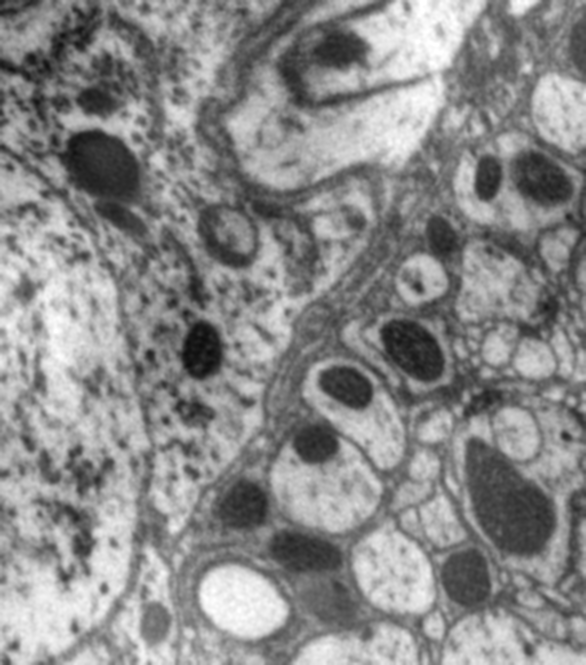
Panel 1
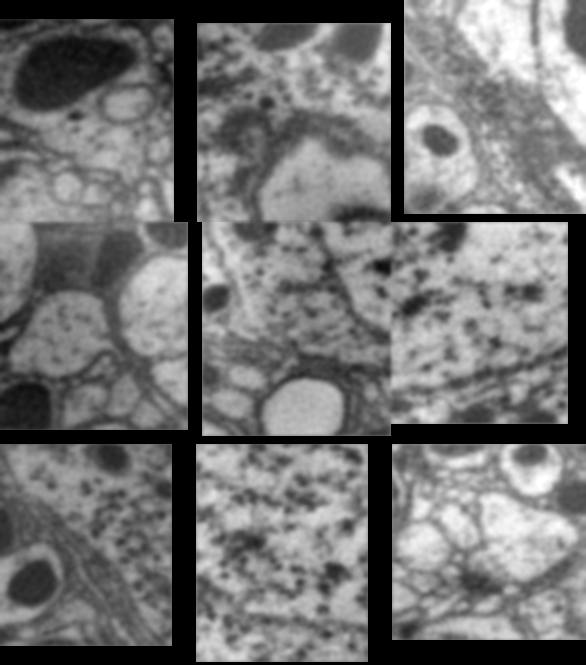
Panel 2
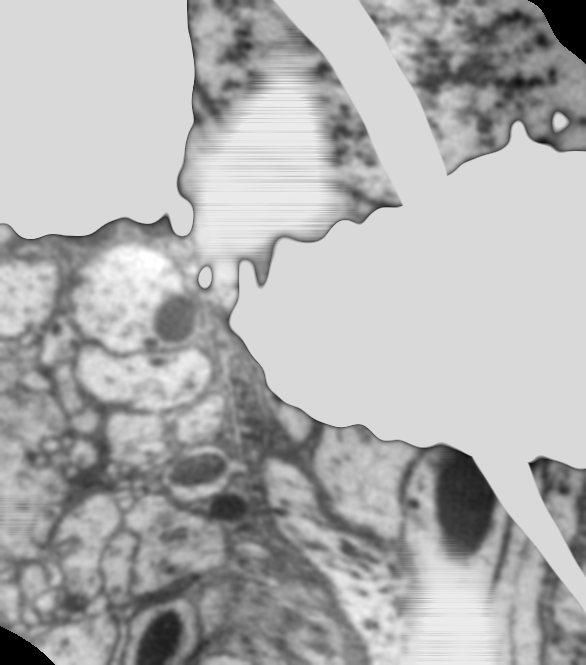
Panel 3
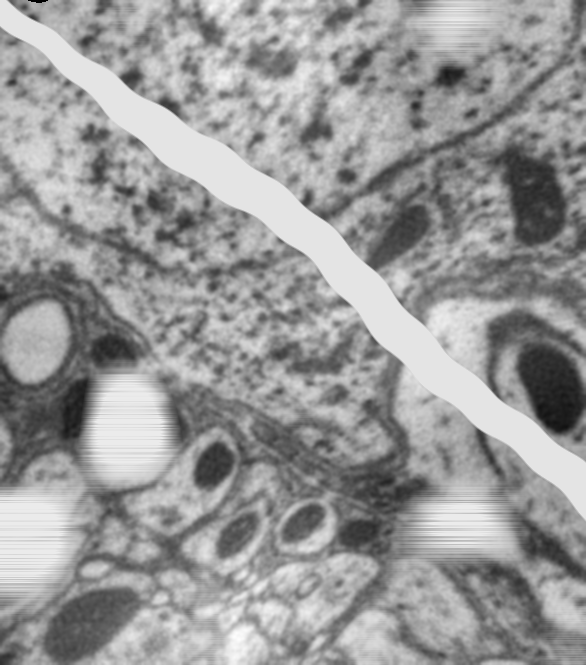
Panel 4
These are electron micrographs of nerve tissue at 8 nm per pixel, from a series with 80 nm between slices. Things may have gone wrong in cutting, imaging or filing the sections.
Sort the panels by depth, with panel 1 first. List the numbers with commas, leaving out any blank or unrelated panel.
1, 2, 4, 3

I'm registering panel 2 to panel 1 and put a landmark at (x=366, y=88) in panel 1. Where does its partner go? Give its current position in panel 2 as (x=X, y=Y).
(x=546, y=39)

